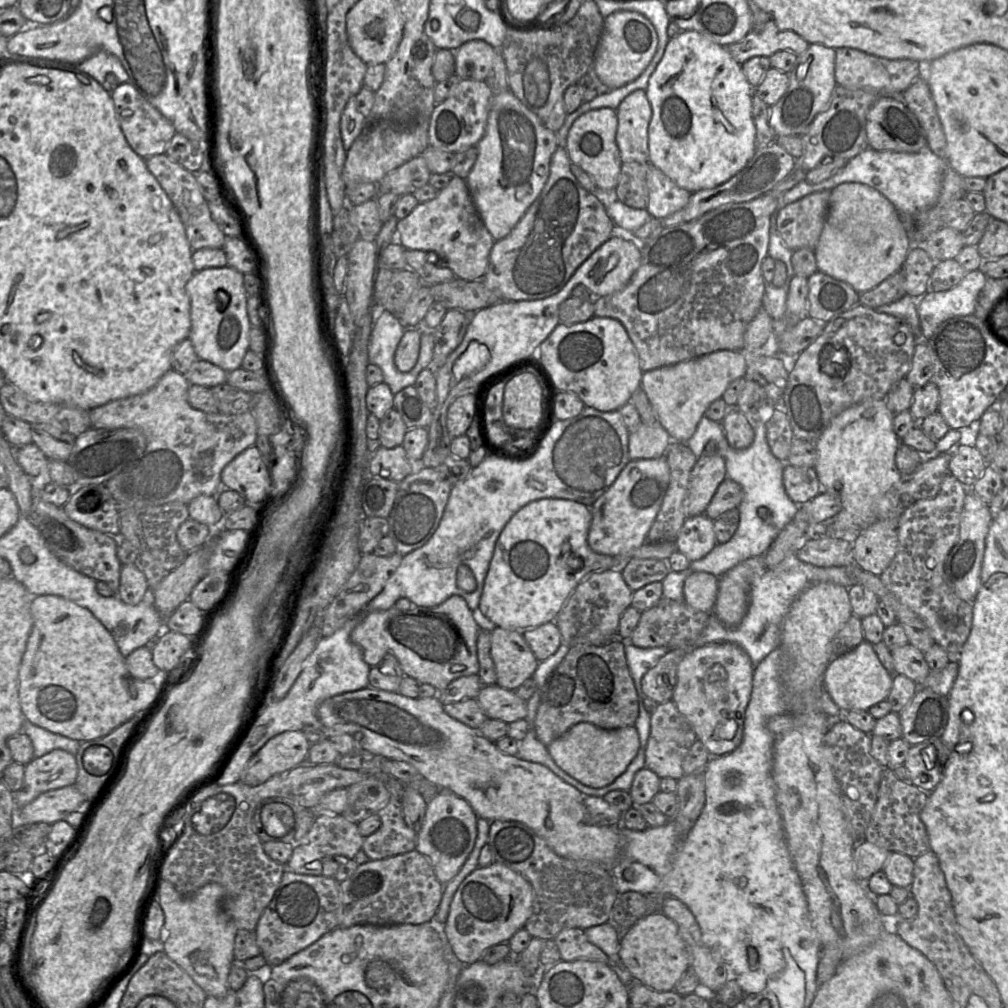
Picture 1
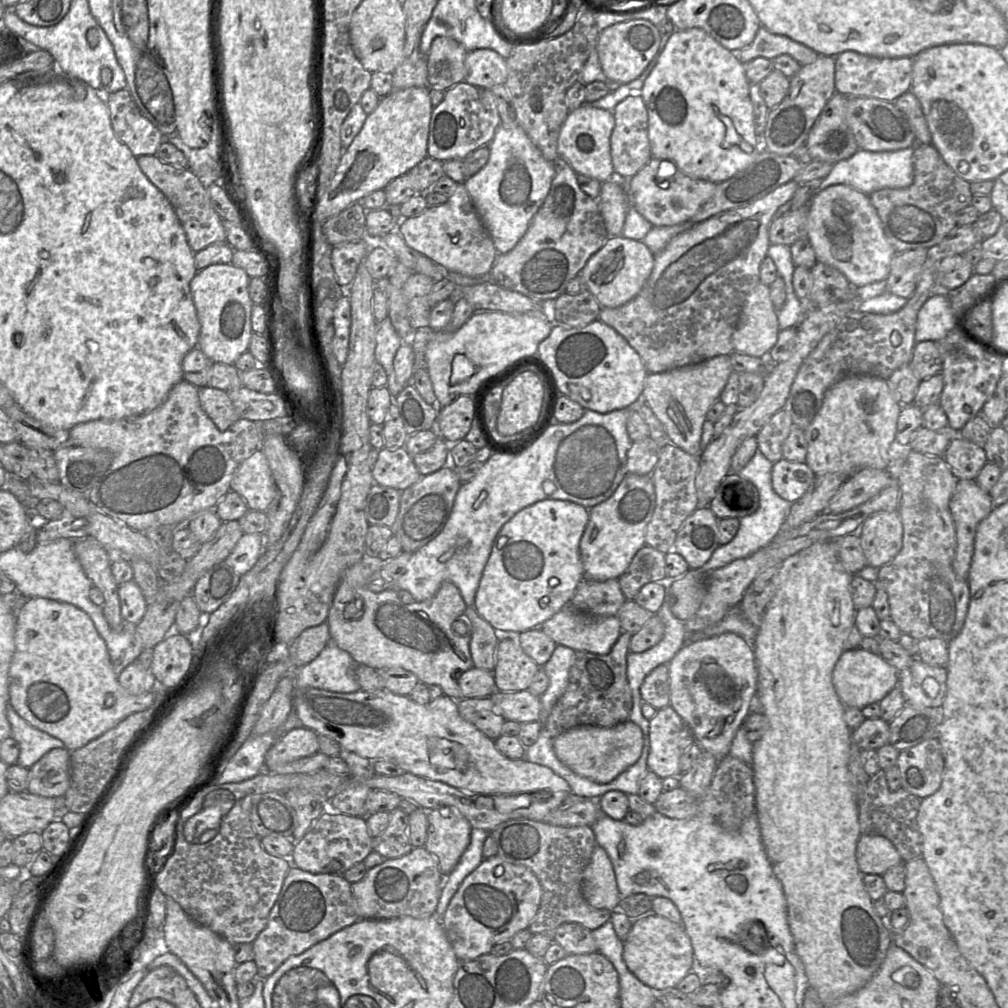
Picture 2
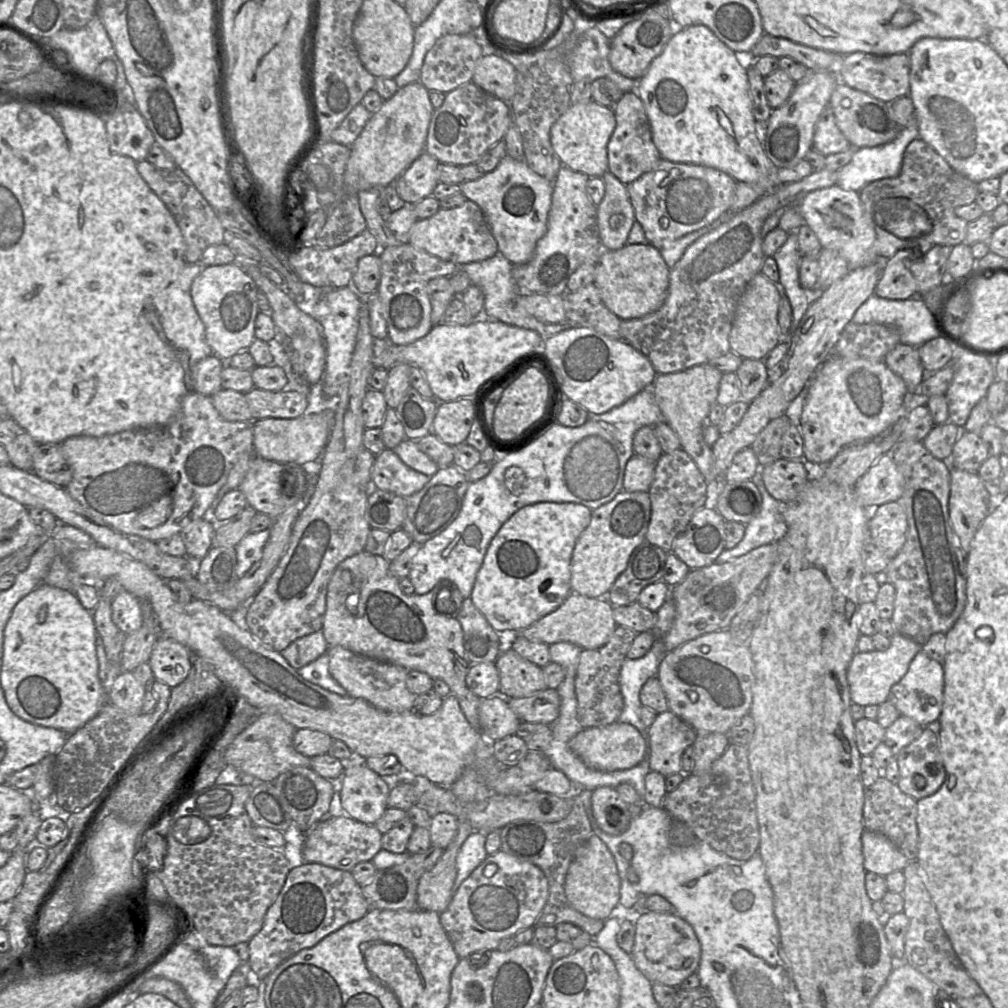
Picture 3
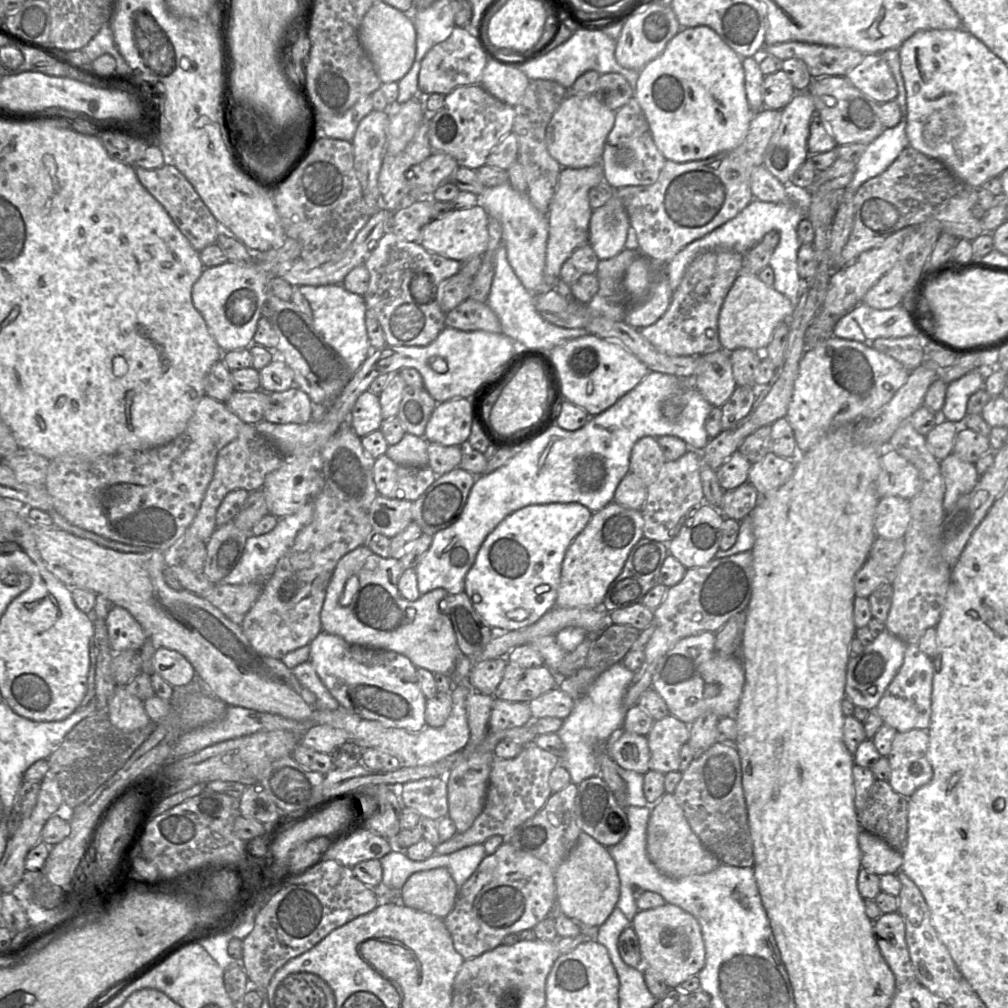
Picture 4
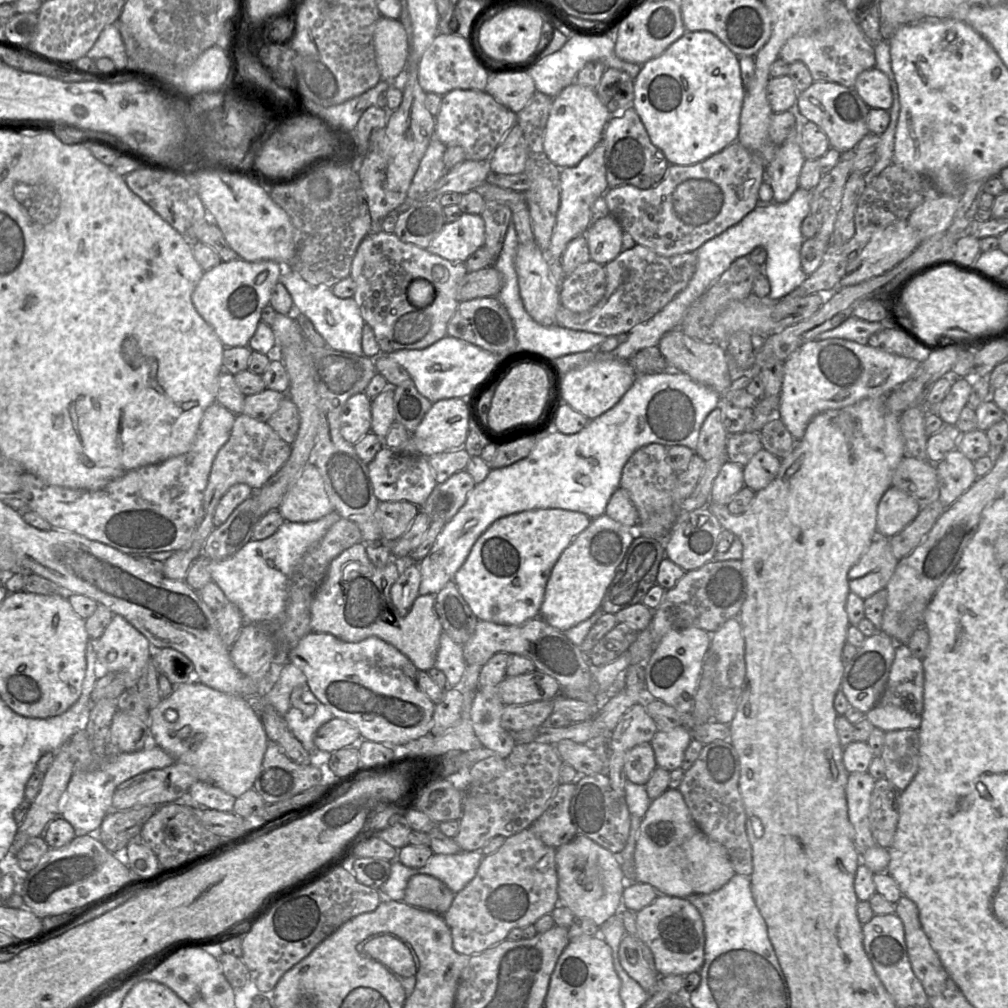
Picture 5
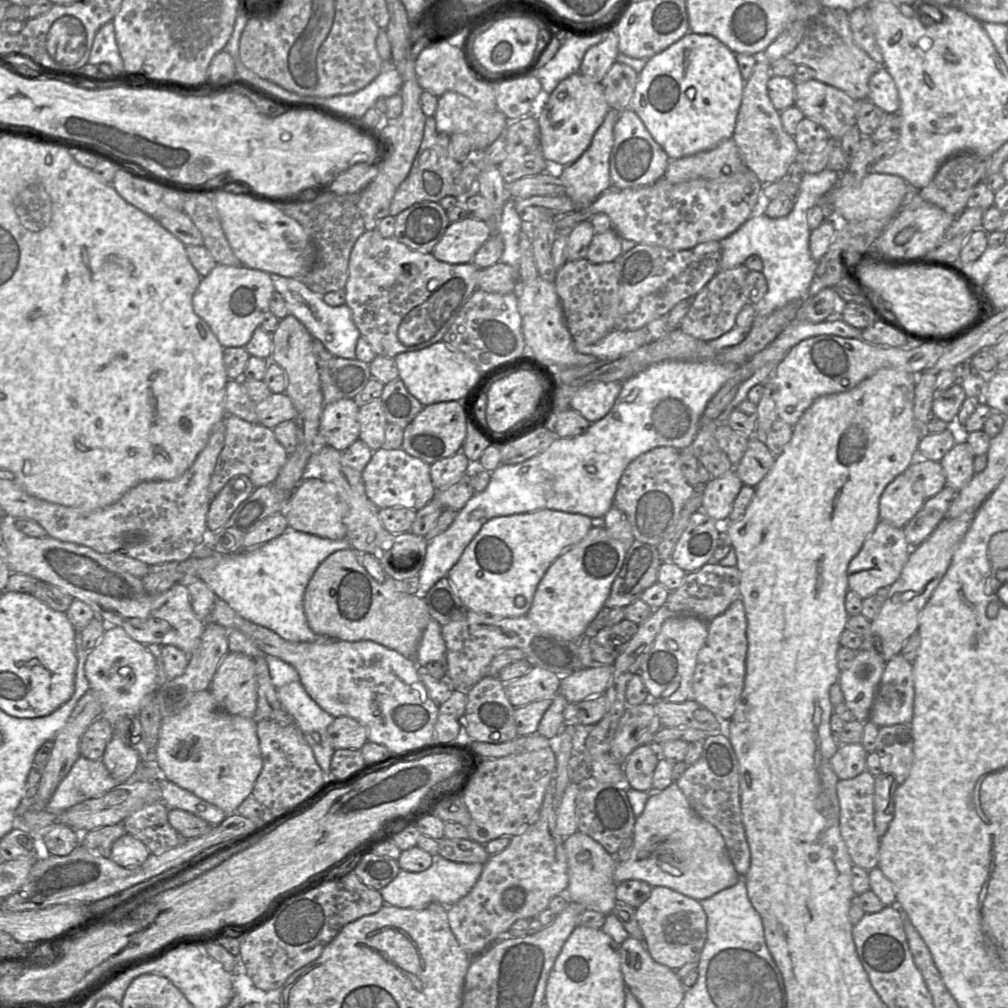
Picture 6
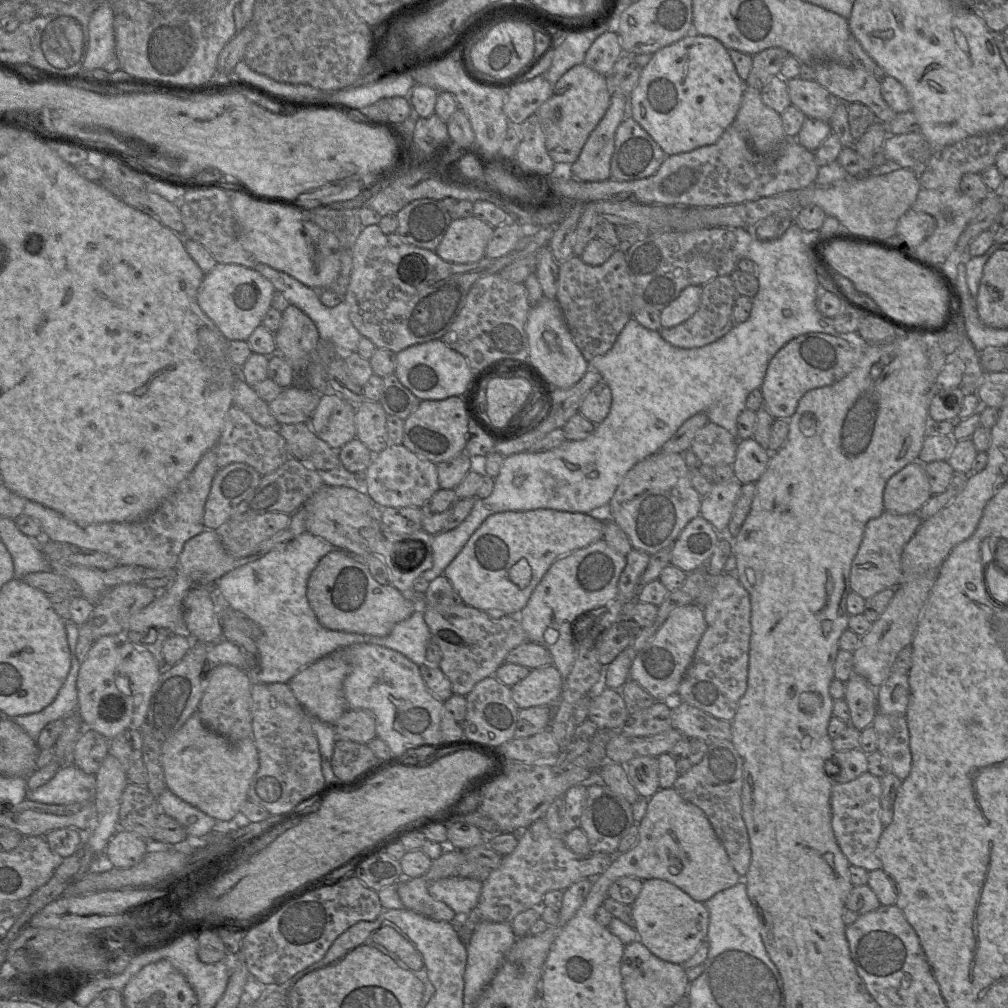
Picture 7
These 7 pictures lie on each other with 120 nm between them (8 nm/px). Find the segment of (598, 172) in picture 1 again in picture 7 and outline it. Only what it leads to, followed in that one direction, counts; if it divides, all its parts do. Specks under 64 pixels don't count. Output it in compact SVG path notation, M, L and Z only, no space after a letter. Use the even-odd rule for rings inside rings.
M584 63L570 68L553 85L552 96L535 112L545 136L546 150L554 163L573 164L590 133L600 122L610 103L607 79Z

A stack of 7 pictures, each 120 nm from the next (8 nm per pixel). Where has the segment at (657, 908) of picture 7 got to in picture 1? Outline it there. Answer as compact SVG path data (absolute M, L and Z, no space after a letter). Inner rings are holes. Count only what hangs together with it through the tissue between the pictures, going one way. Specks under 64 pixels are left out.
M661 911L645 915L622 932L618 955L635 979L658 992L674 991L678 981L691 968L691 956L676 923Z

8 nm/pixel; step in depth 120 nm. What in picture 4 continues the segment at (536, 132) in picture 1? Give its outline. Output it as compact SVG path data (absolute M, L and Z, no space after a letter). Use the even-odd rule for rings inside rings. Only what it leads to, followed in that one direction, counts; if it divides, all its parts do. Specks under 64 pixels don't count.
M509 182L485 188L477 199L478 205L484 208L488 216L500 222L508 263L523 286L533 295L554 289L545 284L544 277L549 230L547 215L540 213L532 205L527 194L514 190Z

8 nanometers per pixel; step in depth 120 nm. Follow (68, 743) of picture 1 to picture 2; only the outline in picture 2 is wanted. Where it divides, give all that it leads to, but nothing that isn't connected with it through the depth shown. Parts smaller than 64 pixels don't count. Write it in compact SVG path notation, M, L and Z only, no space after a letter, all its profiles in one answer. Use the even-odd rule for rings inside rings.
M10 704L6 716L11 726L10 737L18 742L20 748L17 765L30 769L52 749L65 748L63 741L31 726Z

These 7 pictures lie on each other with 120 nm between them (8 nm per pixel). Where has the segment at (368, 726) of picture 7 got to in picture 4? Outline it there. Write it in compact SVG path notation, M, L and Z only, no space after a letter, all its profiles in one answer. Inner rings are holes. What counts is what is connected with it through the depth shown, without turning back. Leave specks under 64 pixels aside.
M324 724L309 728L299 738L299 743L320 753L331 754L348 740L349 735L345 730Z

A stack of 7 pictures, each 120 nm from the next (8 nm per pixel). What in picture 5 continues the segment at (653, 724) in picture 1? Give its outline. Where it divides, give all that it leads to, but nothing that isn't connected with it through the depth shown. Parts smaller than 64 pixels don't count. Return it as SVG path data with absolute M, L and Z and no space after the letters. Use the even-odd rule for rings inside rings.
M685 726L658 730L650 741L657 766L670 772L681 767L685 750L691 740L691 730Z

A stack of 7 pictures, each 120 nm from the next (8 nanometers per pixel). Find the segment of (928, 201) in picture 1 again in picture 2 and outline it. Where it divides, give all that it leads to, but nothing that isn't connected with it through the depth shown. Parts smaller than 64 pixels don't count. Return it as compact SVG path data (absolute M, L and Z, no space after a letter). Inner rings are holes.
M914 147L879 152L859 149L851 157L834 164L831 172L821 181L818 191L831 185L845 184L866 195L870 195L875 191L886 188L909 187L914 180L913 152Z

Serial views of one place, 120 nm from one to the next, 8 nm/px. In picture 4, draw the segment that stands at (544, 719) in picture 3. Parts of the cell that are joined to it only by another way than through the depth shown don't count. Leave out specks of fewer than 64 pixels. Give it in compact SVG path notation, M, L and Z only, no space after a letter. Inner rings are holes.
M558 687L528 703L533 718L556 717L565 719L572 711L575 701Z

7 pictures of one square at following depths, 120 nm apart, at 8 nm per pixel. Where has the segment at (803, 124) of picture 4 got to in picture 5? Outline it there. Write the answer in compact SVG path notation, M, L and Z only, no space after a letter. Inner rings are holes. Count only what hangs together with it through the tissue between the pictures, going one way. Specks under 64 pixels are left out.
M800 123L779 146L773 160L766 165L765 180L773 190L773 202L785 203L799 187L799 175L805 162L800 147Z

